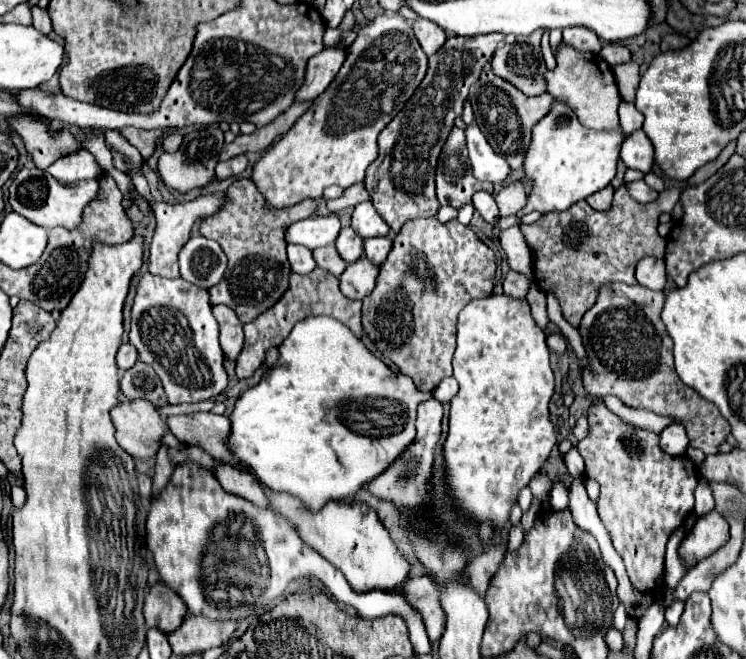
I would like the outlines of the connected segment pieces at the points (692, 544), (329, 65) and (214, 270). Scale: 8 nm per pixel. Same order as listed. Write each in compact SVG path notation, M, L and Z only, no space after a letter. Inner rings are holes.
M711 510L709 514L701 516L693 530L683 538L679 546L679 556L685 562L685 568L695 566L699 560L711 556L729 540L729 524L719 512Z
M339 40L337 48L323 48L323 52L315 54L309 60L305 84L297 92L299 102L315 100L329 86L329 82L335 78L335 74L345 62L345 52L347 52L347 46L343 44L343 40Z
M195 236L179 252L181 278L199 286L215 286L227 268L227 256L215 240Z

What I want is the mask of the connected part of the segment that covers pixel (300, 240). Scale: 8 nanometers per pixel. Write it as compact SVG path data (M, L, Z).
M335 214L329 216L311 216L299 220L287 228L287 242L307 246L309 250L321 248L325 244L333 244L339 236L339 218Z

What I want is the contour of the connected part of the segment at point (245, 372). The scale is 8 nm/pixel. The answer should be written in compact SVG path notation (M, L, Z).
M315 268L313 272L309 272L305 276L291 274L291 284L289 284L289 290L283 294L283 298L271 310L263 312L257 320L245 324L245 346L243 346L243 350L241 350L239 358L237 358L237 366L235 366L239 380L251 378L261 368L263 358L265 358L265 350L271 348L271 346L279 346L289 336L293 326L299 320L309 318L311 314L313 316L321 316L321 314L331 316L331 318L343 322L355 336L363 334L363 326L361 326L361 302L345 298L341 294L341 290L339 290L339 280L335 284L335 278L329 276L329 282L327 282L327 274L329 272L325 272L321 268Z

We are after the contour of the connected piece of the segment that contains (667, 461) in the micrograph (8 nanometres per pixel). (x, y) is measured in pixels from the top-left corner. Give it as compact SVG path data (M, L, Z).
M591 404L587 412L589 434L577 448L585 460L585 476L601 484L597 510L621 554L633 588L655 594L663 588L665 546L669 536L693 512L693 490L699 482L695 462L683 456L667 456L659 448L659 436L625 424L605 404Z

